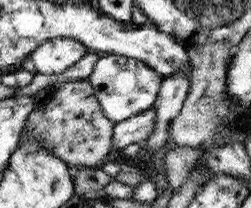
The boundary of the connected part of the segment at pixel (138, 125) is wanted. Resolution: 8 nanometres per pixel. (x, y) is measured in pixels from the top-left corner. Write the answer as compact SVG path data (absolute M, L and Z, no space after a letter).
M155 108L149 109L140 116L121 121L113 127L113 144L111 144L112 158L117 158L122 151L131 144L143 144L155 128Z

